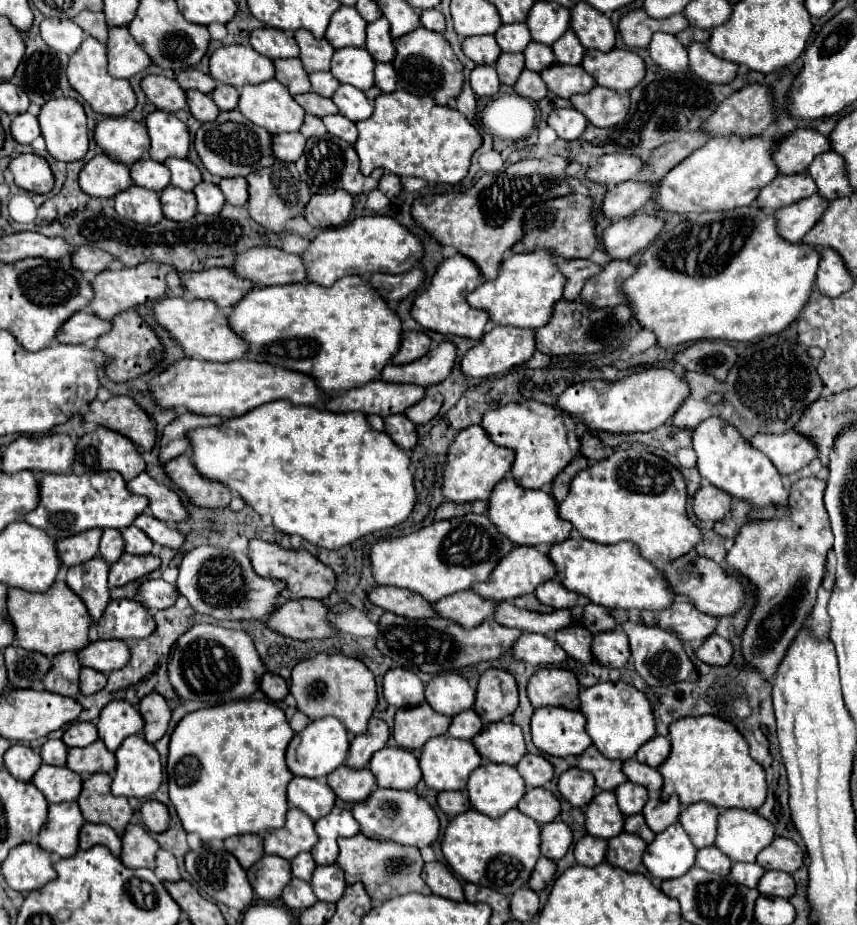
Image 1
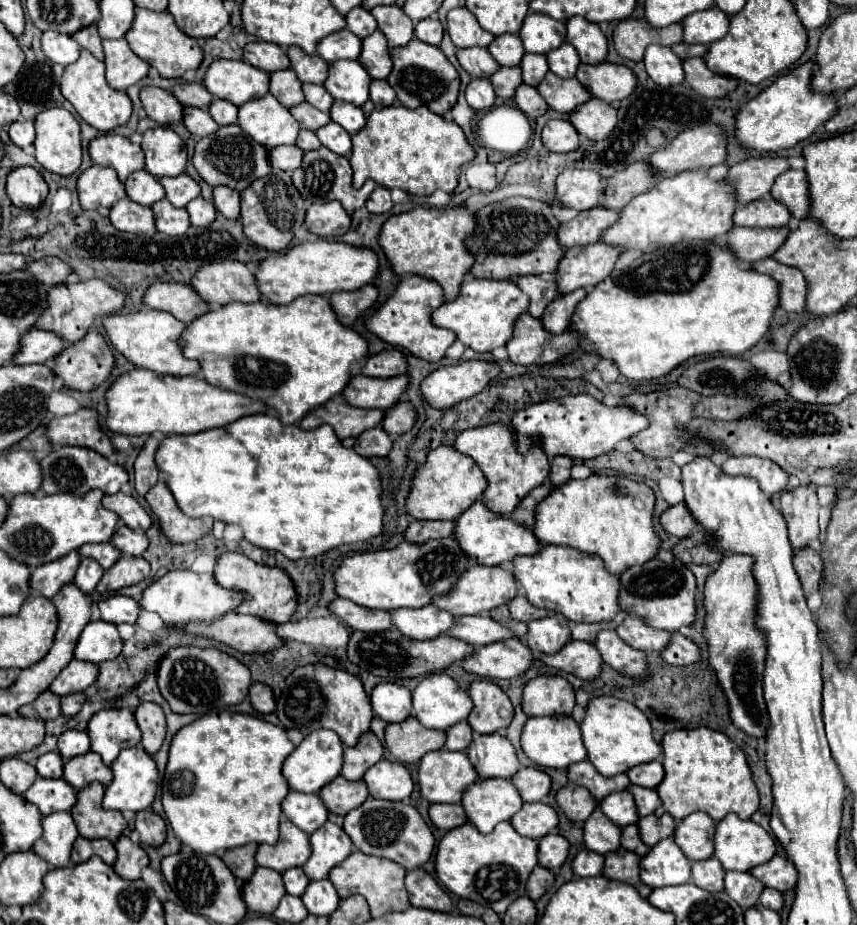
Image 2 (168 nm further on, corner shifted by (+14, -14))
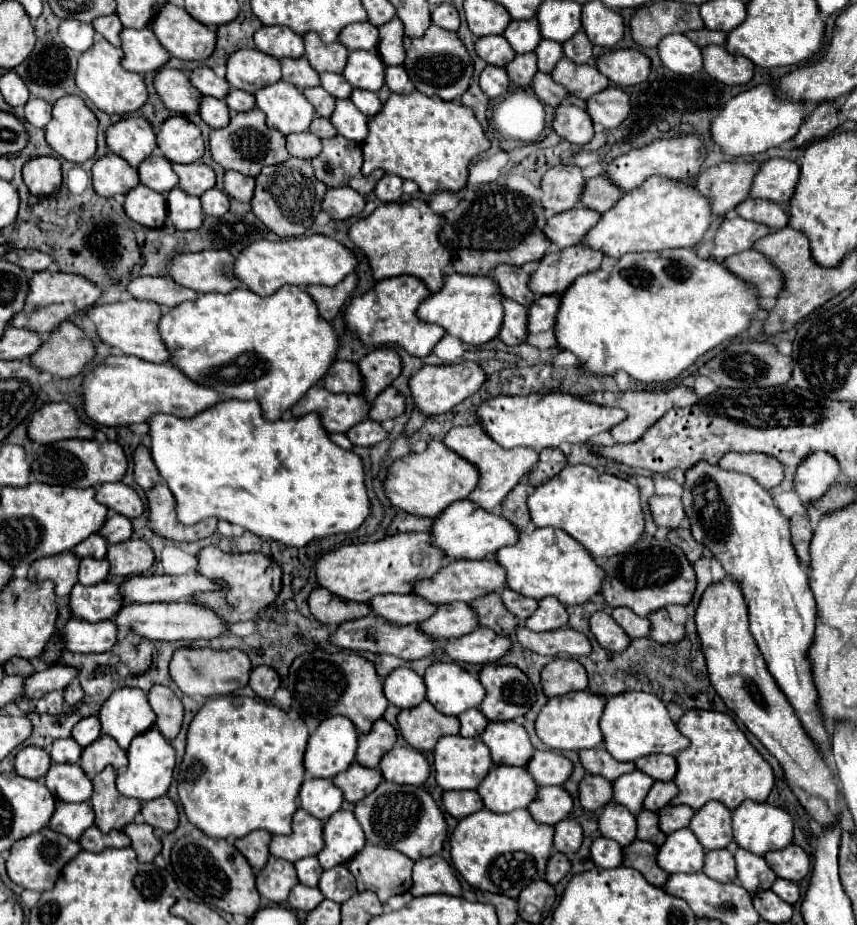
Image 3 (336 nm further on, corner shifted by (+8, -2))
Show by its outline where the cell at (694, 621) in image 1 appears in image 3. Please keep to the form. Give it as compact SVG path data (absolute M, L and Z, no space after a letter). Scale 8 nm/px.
M616 607L616 609L612 609L612 617L616 619L616 623L618 623L632 639L636 639L636 637L648 637L650 631L652 631L650 621L638 617L638 615L636 615L632 609L628 609L628 607Z

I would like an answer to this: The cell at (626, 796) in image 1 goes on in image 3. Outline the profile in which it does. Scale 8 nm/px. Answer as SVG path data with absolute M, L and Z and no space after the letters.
M632 771L622 777L618 777L614 785L614 801L624 805L632 815L638 815L642 811L644 797L648 795L654 779L644 775L642 771Z

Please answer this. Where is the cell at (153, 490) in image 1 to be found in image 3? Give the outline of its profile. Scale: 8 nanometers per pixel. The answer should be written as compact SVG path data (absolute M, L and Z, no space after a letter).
M122 481L100 485L96 491L96 501L128 519L140 517L144 513L144 503L138 493Z

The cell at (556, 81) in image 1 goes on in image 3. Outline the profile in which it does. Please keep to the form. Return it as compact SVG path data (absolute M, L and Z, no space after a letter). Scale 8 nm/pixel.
M566 57L556 63L550 75L568 91L568 95L580 99L588 99L610 85L610 81L594 65L576 65Z

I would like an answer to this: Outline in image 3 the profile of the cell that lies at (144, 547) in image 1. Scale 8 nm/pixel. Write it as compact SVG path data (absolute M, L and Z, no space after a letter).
M98 533L90 535L88 539L84 539L82 543L78 543L74 547L74 553L78 553L78 557L94 557L94 559L104 559L108 551L108 541L104 541Z

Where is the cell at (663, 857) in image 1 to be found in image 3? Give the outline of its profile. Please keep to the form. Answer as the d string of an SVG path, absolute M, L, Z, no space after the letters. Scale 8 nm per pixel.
M686 827L666 837L666 841L658 849L656 861L666 873L702 871L704 849L694 837L694 833Z

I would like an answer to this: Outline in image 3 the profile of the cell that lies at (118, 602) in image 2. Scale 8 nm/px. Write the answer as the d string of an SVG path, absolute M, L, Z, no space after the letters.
M112 581L96 583L84 587L76 583L70 593L70 607L74 617L82 617L86 621L102 621L114 617L124 605L124 597L120 595L120 587Z

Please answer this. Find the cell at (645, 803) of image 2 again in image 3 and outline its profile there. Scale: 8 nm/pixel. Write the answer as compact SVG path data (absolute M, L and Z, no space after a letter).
M656 781L652 785L652 789L648 791L646 799L644 799L644 809L648 811L658 811L660 807L664 807L672 797L678 795L678 789L672 781L664 783L664 781Z

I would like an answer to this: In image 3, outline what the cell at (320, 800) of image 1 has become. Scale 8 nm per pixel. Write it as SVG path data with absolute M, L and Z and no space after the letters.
M306 779L300 787L300 805L316 819L326 821L340 809L342 791L330 779Z

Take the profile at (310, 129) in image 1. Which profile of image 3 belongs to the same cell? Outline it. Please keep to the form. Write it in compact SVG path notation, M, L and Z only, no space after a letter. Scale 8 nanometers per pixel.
M314 117L312 125L310 125L310 133L314 133L320 139L328 139L328 137L334 137L336 135L336 129L332 127L332 123L328 119Z

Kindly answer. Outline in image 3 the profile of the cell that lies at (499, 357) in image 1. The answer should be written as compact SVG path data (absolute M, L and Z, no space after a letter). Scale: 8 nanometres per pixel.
M462 361L454 365L424 365L420 371L416 371L410 379L410 389L414 395L416 405L426 415L440 415L450 411L454 405L462 403L466 397L474 395L480 385L486 381L484 369L474 361Z

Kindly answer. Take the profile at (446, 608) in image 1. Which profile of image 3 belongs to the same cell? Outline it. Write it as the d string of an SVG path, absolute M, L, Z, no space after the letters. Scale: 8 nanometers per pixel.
M412 593L412 595L378 595L376 599L370 599L370 605L376 615L382 615L384 619L398 623L398 625L418 625L432 617L432 613L438 609L438 605L426 601L424 597Z

